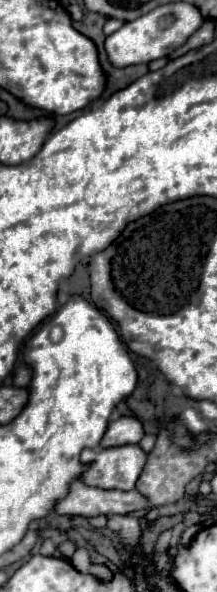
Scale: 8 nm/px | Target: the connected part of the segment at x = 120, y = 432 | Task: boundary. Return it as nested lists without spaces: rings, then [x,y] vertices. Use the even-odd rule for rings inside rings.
[[[121,417],[113,423],[109,423],[101,447],[119,447],[129,443],[139,443],[143,437],[143,427],[135,417]]]

